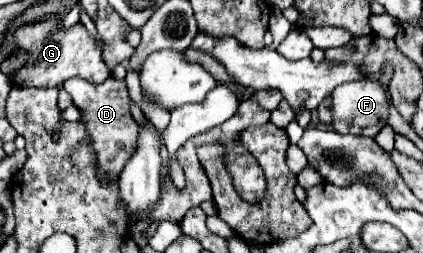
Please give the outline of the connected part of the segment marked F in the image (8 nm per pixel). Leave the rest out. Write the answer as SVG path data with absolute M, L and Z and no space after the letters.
M366 76L356 82L340 84L332 92L334 98L334 130L340 134L354 134L354 136L370 136L374 138L386 124L388 124L388 112L390 112L390 100L388 90L382 86L380 80Z

